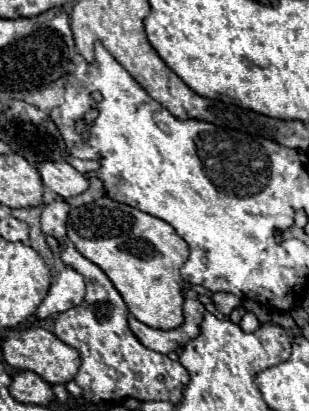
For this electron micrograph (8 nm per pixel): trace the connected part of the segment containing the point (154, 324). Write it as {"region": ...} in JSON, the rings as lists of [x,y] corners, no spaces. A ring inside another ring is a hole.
{"region":[[[104,196],[90,204],[70,208],[68,240],[76,246],[76,250],[84,258],[88,258],[92,264],[96,264],[112,280],[114,288],[120,292],[130,314],[136,320],[140,320],[142,324],[146,324],[150,328],[158,328],[158,330],[172,330],[184,322],[184,316],[182,316],[184,296],[182,296],[180,266],[188,258],[188,244],[176,234],[176,230],[168,222]]]}

